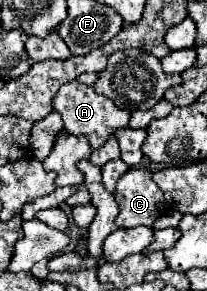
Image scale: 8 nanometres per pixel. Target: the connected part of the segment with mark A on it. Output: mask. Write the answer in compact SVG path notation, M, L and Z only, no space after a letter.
M77 79L71 83L65 83L57 97L53 99L53 107L55 111L61 113L65 129L71 131L73 135L85 135L91 143L93 149L99 149L105 145L105 141L121 127L127 127L129 123L129 111L119 109L117 105L113 105L105 95L99 95L93 91L93 87L89 85L81 85Z

